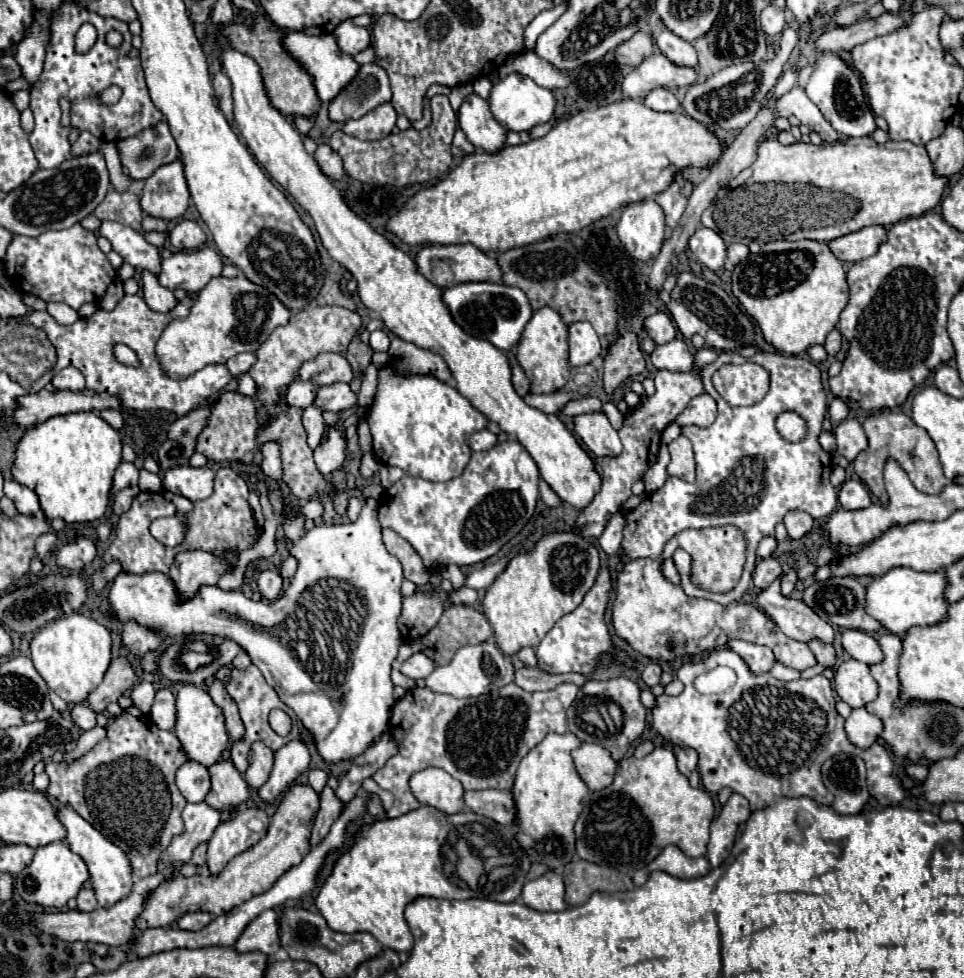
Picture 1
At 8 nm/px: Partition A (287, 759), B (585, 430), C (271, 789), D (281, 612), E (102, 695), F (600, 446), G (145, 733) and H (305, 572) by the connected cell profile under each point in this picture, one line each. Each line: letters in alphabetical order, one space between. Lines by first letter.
A C
B F
D H
E
G

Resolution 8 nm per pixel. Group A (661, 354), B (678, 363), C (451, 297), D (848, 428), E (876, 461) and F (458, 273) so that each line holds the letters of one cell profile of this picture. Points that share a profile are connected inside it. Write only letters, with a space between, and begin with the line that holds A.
A B
C
D
E
F

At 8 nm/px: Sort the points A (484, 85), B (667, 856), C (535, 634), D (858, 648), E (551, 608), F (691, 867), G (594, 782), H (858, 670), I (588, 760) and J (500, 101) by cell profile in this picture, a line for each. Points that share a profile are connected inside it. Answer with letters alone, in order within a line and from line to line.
A
B F
C E
D
G I
H
J

